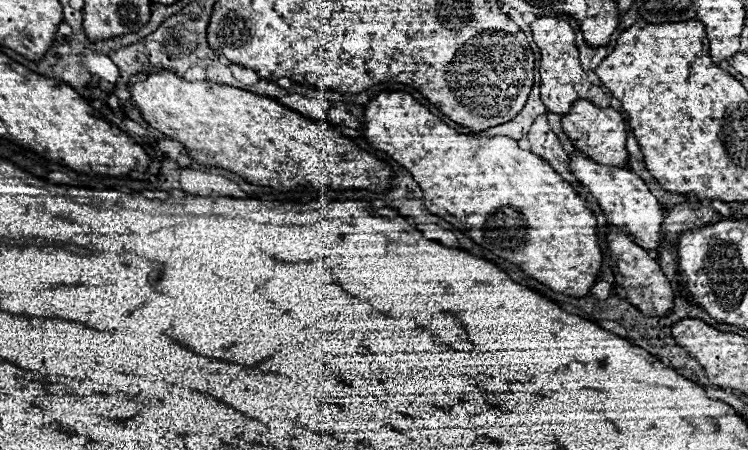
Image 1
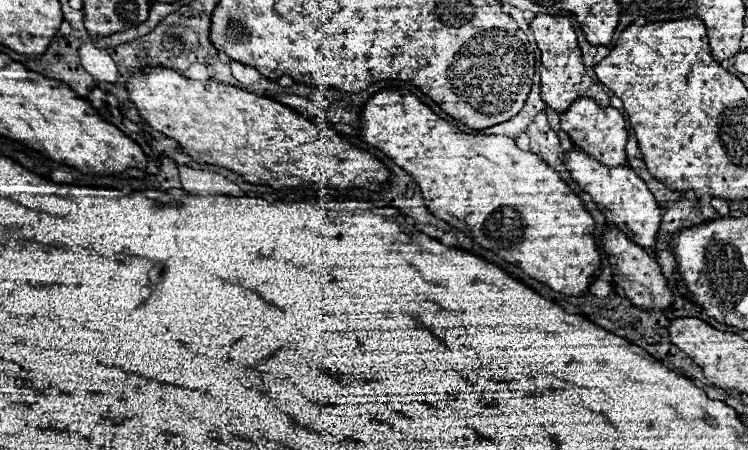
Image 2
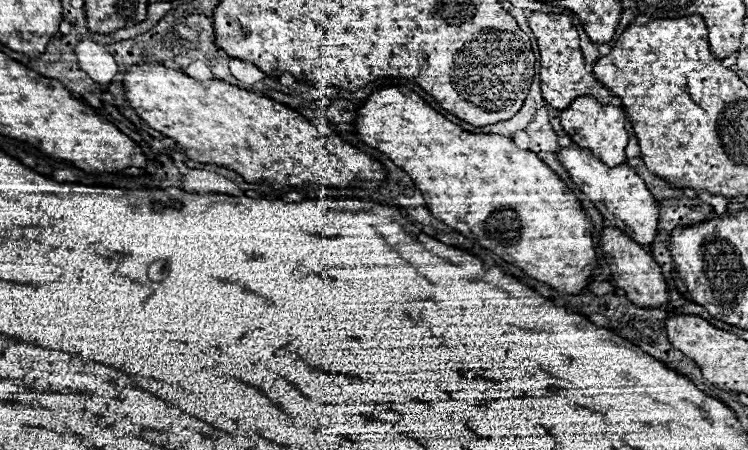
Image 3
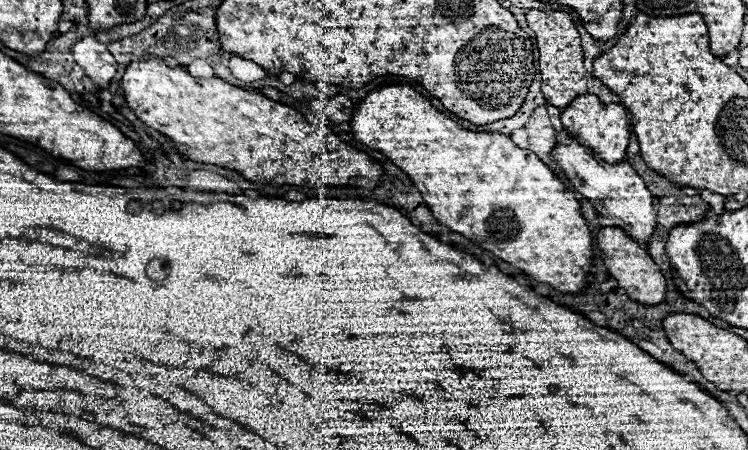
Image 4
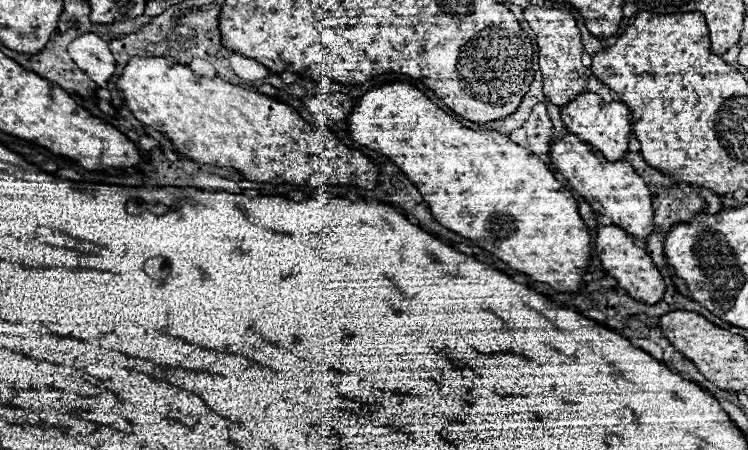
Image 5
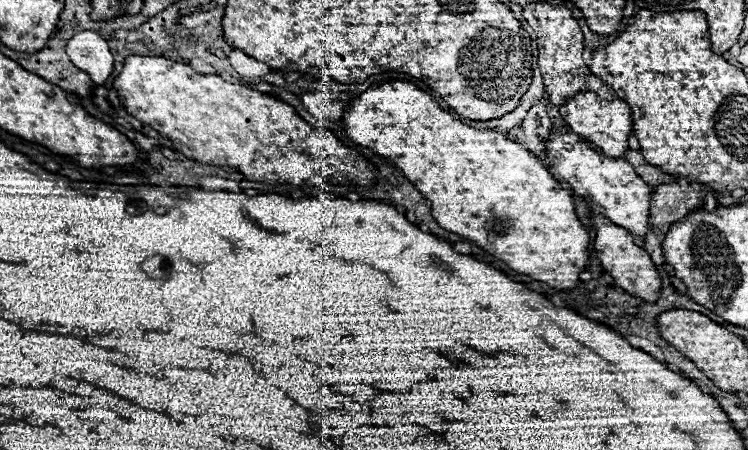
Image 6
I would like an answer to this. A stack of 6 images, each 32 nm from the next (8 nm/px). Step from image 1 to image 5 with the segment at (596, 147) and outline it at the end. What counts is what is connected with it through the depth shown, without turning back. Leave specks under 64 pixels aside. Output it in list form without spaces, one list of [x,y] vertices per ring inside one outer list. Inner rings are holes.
[[[594,92],[578,94],[576,100],[562,106],[562,120],[570,134],[576,134],[578,138],[582,138],[582,142],[592,144],[598,152],[604,154],[604,158],[612,158],[612,162],[624,158],[624,154],[628,150],[630,130],[632,130],[630,110],[624,102],[620,102],[620,100],[604,102]]]

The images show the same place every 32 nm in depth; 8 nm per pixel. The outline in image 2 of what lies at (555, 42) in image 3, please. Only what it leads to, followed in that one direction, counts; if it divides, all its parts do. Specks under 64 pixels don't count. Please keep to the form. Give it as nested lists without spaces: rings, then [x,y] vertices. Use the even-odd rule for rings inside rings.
[[[536,14],[530,22],[530,30],[534,32],[534,38],[538,42],[538,48],[542,52],[542,100],[556,112],[566,112],[570,104],[576,98],[594,98],[600,106],[610,104],[608,92],[604,92],[604,86],[596,84],[582,64],[582,52],[578,48],[576,30],[570,24],[570,18],[566,16],[550,16],[550,14]]]

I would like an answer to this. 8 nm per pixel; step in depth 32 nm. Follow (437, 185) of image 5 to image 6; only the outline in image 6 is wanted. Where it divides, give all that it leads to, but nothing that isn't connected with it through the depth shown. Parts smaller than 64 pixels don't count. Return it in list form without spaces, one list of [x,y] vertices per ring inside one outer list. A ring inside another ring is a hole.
[[[386,82],[378,88],[368,88],[358,94],[342,116],[346,136],[384,156],[390,164],[408,176],[408,180],[426,198],[432,216],[440,228],[466,238],[469,244],[476,244],[486,252],[506,262],[512,270],[528,274],[538,282],[544,282],[556,290],[572,290],[578,286],[578,274],[586,268],[588,252],[586,246],[590,236],[574,214],[574,198],[568,190],[552,178],[540,158],[532,156],[522,144],[510,140],[496,130],[476,130],[452,114],[442,110],[438,102],[414,86],[412,82]]]

